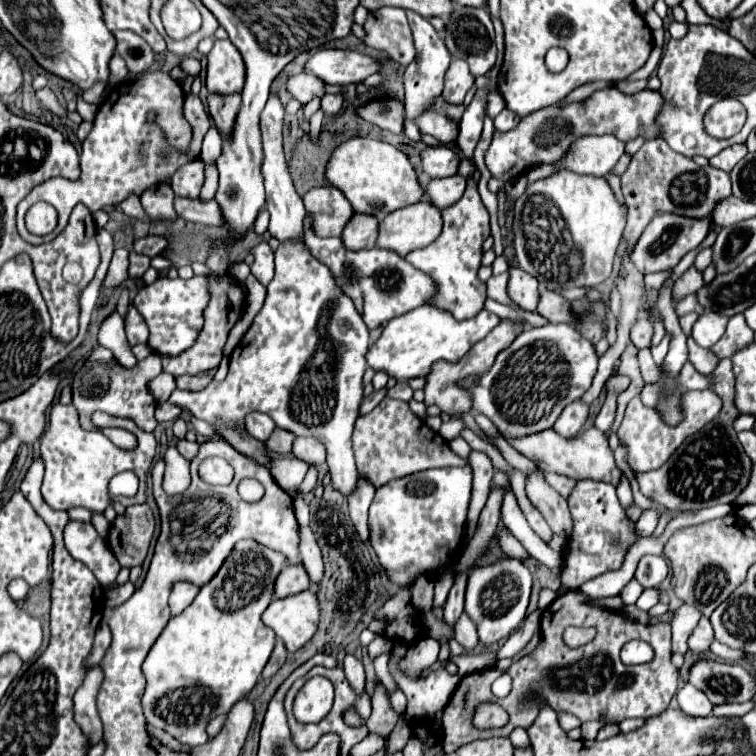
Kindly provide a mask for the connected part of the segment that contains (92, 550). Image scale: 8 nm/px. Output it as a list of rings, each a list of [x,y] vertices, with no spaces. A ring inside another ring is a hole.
[[[70,520],[64,529],[63,537],[68,552],[76,560],[92,568],[92,574],[104,590],[114,586],[116,576],[120,572],[120,564],[110,552],[108,544],[98,536],[92,522]]]

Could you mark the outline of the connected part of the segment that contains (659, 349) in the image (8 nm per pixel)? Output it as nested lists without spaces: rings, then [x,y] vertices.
[[[666,334],[666,336],[662,338],[662,342],[652,348],[652,356],[654,356],[654,362],[656,362],[656,364],[660,364],[660,362],[664,360],[664,356],[666,356],[666,352],[668,352],[668,346],[670,346],[670,340],[672,340],[672,336]]]

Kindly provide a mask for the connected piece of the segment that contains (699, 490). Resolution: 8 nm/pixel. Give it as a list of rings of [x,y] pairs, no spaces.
[[[722,360],[718,368],[714,370],[714,390],[722,398],[722,410],[700,428],[696,434],[688,436],[682,446],[670,456],[670,460],[660,468],[652,472],[638,472],[638,484],[646,498],[656,500],[670,508],[672,512],[682,510],[698,510],[708,508],[716,504],[730,504],[742,488],[746,488],[750,478],[752,460],[744,452],[740,440],[736,438],[734,420],[738,418],[740,410],[736,408],[736,380],[732,372],[730,360]]]

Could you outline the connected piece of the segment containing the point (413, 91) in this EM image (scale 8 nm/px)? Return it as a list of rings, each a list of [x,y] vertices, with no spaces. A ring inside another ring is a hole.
[[[408,10],[408,20],[410,20],[410,28],[414,34],[414,44],[416,44],[416,60],[406,68],[404,72],[404,90],[406,90],[406,118],[410,122],[414,122],[420,114],[428,112],[432,108],[432,104],[436,102],[436,98],[442,94],[442,86],[444,86],[444,74],[450,66],[450,52],[444,44],[444,40],[438,36],[438,32],[434,30],[434,26],[430,24],[428,18]]]

